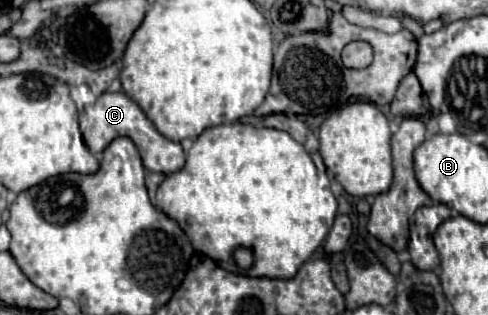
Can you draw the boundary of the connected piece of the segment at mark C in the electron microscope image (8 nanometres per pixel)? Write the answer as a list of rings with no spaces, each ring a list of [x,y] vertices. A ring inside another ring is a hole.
[[[105,92],[103,96],[97,98],[97,102],[93,106],[87,106],[83,110],[83,116],[79,118],[81,124],[81,134],[83,140],[87,144],[87,148],[93,154],[99,154],[107,148],[107,144],[117,138],[117,136],[127,136],[135,142],[135,146],[139,148],[139,154],[143,158],[143,166],[151,172],[161,172],[161,174],[173,174],[177,170],[183,168],[185,164],[185,152],[181,148],[179,142],[167,140],[163,134],[157,132],[157,128],[153,126],[153,122],[145,116],[145,112],[139,108],[139,104],[135,104],[129,96],[125,96],[123,92],[111,94]]]

